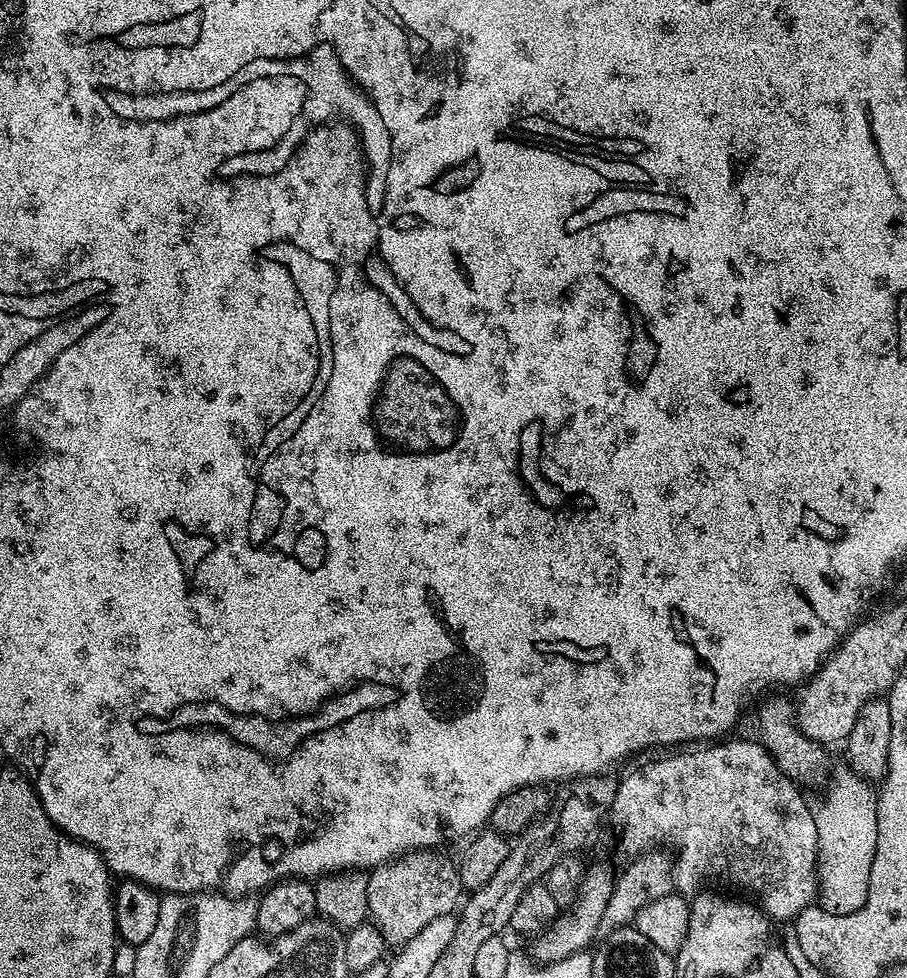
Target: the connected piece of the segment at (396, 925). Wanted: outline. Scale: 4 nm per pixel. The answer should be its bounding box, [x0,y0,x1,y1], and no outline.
[368,850,461,946]

